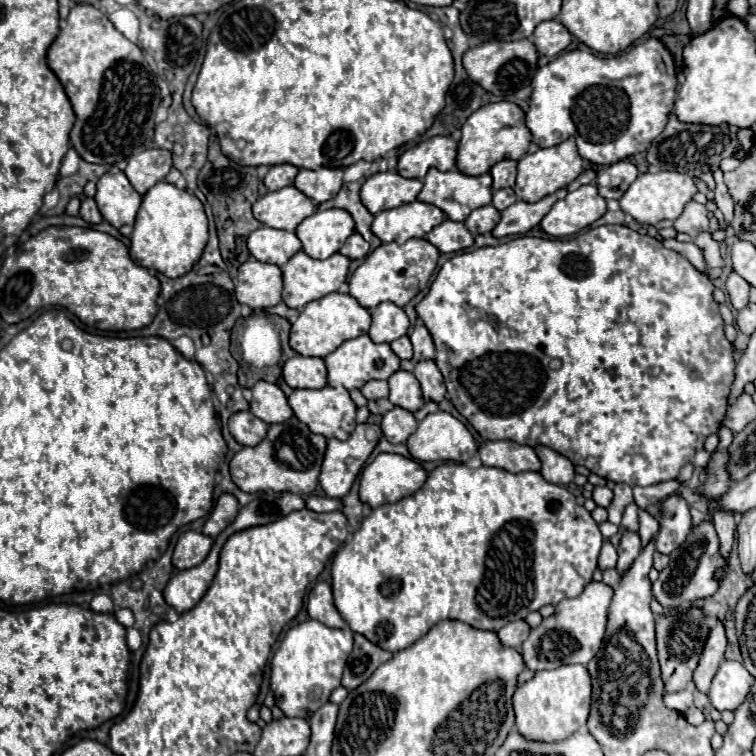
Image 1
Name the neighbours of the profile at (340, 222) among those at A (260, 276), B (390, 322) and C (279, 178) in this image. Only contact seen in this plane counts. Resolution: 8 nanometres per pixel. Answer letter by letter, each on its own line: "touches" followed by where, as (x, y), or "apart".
A: apart
B: apart
C: apart

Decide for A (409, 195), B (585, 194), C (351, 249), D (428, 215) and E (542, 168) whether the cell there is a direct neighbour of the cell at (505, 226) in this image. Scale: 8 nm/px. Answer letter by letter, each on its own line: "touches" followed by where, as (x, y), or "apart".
A: apart
B: touches (550, 208)
C: apart
D: apart
E: touches (541, 198)

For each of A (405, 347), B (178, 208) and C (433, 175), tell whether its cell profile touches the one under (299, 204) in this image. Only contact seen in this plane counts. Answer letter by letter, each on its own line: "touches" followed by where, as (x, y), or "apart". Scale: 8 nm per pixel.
A: apart
B: apart
C: apart

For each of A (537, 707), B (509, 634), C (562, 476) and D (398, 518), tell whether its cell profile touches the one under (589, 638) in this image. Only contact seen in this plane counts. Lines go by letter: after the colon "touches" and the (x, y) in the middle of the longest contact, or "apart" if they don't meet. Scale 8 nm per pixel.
A: touches (561, 665)
B: touches (525, 639)
C: apart
D: touches (574, 596)

